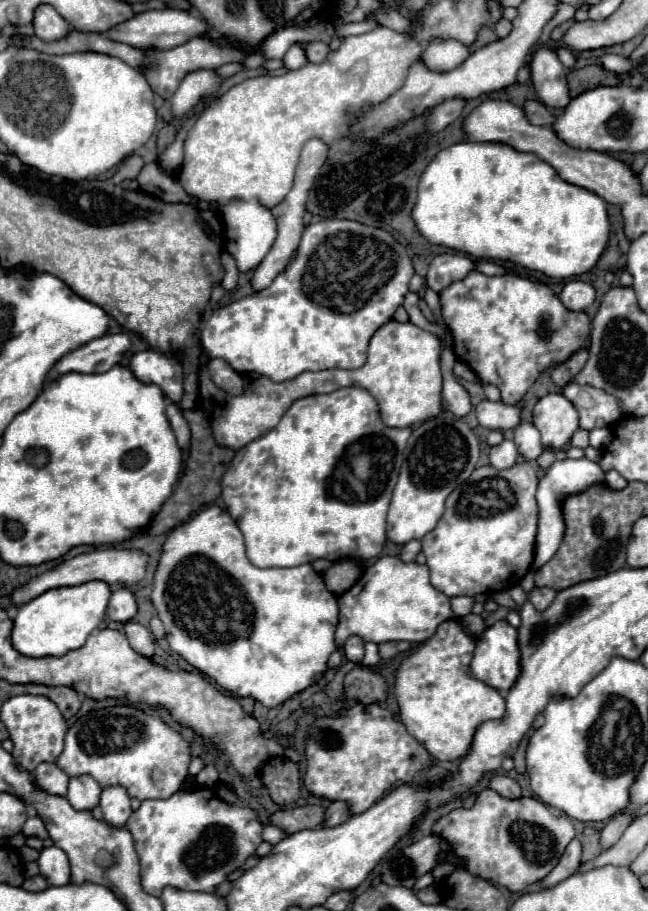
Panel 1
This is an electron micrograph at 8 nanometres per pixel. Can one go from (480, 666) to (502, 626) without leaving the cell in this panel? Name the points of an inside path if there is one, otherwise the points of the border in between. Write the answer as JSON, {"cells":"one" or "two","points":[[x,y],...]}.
{"cells":"one","points":[[483,665]]}

